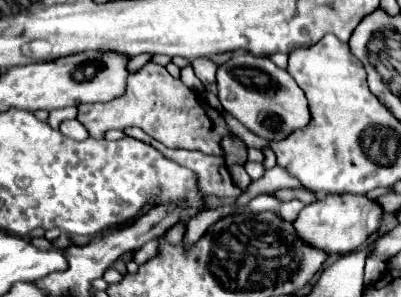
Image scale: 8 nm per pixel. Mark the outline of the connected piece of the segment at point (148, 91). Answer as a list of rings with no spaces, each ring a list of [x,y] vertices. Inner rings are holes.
[[[146,63],[140,71],[128,77],[128,87],[124,97],[116,97],[116,101],[96,103],[96,105],[80,105],[78,121],[88,129],[90,137],[102,139],[108,129],[126,129],[140,127],[156,141],[164,143],[172,149],[198,149],[208,155],[222,155],[220,139],[230,133],[228,125],[222,125],[218,117],[218,127],[214,131],[214,123],[208,115],[208,107],[202,97],[186,87],[180,79],[174,79],[166,67],[156,63]]]

